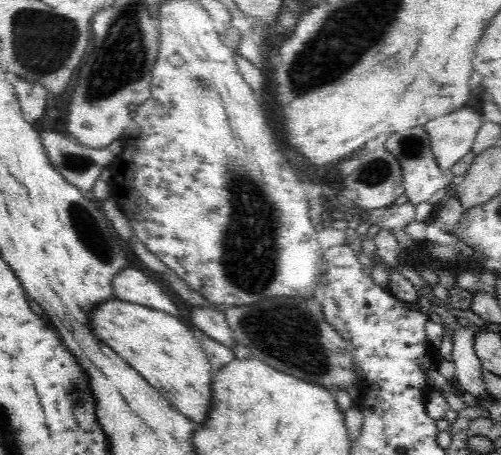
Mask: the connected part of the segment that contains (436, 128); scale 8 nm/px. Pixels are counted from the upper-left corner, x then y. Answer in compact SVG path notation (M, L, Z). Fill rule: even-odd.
M462 107L425 123L432 152L447 172L457 160L471 152L477 131L485 118L471 107Z

